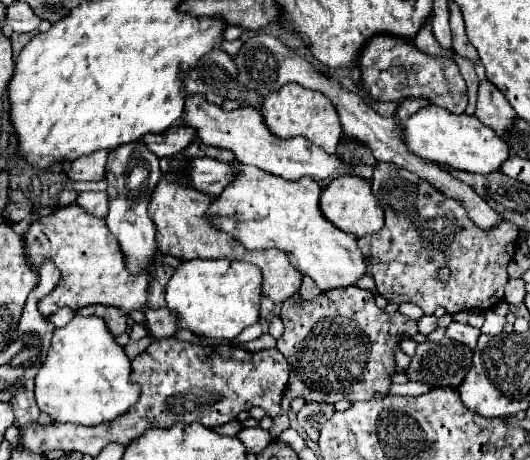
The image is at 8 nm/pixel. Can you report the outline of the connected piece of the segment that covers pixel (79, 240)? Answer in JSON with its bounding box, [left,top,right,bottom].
[23,203,149,317]

